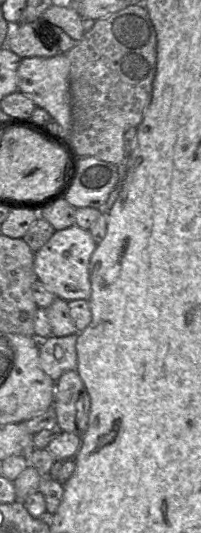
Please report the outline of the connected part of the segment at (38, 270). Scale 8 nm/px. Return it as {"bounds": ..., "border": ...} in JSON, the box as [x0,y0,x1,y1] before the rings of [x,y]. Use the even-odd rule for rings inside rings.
{"bounds":[33,225,96,301],"border":[[[77,225],[55,230],[49,240],[34,253],[33,266],[37,280],[57,297],[66,301],[88,301],[91,296],[89,262],[96,245],[89,231]]]}

